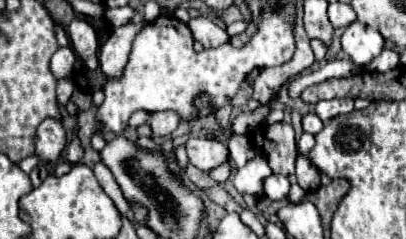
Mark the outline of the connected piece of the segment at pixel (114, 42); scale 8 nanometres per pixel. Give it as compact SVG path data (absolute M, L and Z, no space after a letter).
M141 21L141 23L127 23L123 27L117 27L111 33L111 37L107 39L107 45L103 45L101 53L99 53L99 65L101 65L101 69L103 69L103 73L107 77L121 75L121 71L123 71L123 67L127 63L133 39L137 37L137 33L143 27L145 27L145 21Z

